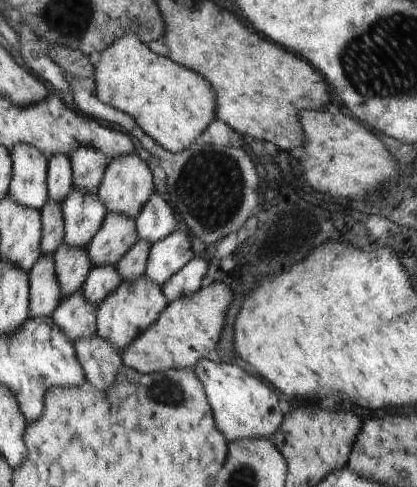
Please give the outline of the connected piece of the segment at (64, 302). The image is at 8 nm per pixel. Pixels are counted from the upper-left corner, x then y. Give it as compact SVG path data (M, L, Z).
M80 292L70 296L62 295L61 303L51 314L53 323L76 344L78 338L90 338L97 335L96 308L89 305Z

